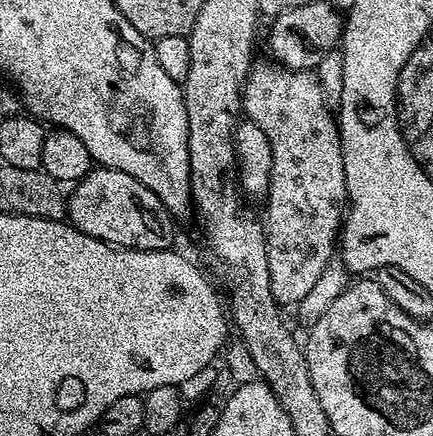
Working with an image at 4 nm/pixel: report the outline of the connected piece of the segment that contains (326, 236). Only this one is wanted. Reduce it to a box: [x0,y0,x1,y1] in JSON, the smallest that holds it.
[242,63,348,307]

